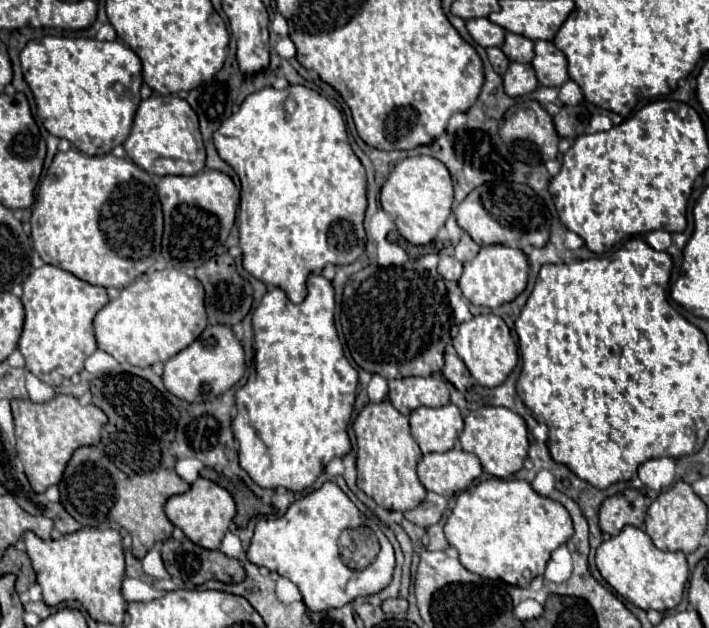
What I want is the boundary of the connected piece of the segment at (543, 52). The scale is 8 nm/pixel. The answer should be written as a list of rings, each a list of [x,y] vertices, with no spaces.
[[[537,40],[535,58],[531,64],[535,68],[535,74],[537,74],[537,80],[541,86],[559,88],[559,86],[563,86],[563,82],[569,80],[567,58],[559,48],[555,48],[553,42]]]

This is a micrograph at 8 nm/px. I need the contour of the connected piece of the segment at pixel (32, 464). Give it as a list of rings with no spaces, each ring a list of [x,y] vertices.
[[[55,396],[49,402],[35,404],[31,400],[11,400],[11,412],[15,418],[17,456],[25,466],[25,476],[35,492],[45,492],[57,484],[63,476],[71,454],[79,446],[93,446],[99,442],[101,428],[107,424],[107,416],[97,406],[81,406],[73,396]]]

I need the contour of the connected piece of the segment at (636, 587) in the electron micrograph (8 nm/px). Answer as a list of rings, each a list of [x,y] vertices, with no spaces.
[[[625,526],[617,536],[609,538],[597,548],[595,556],[597,568],[603,580],[627,602],[641,610],[665,612],[681,602],[685,582],[689,578],[689,568],[683,552],[663,552],[657,550],[645,530],[635,526]]]

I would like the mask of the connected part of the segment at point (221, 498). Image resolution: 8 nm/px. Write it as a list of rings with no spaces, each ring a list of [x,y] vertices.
[[[197,478],[187,492],[175,494],[167,500],[165,514],[171,520],[171,524],[181,528],[183,534],[191,542],[195,542],[197,546],[207,548],[207,550],[217,550],[223,536],[225,536],[225,532],[227,532],[227,528],[229,528],[229,522],[235,516],[235,502],[233,502],[231,494],[225,488],[217,486],[211,480]]]

